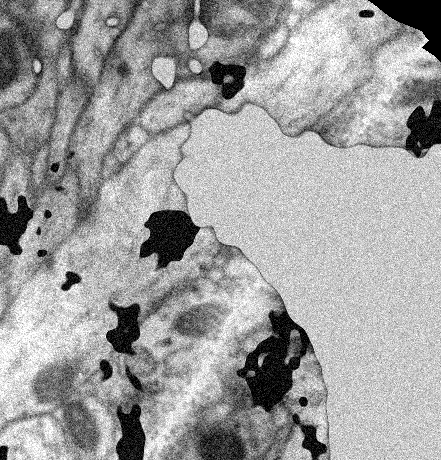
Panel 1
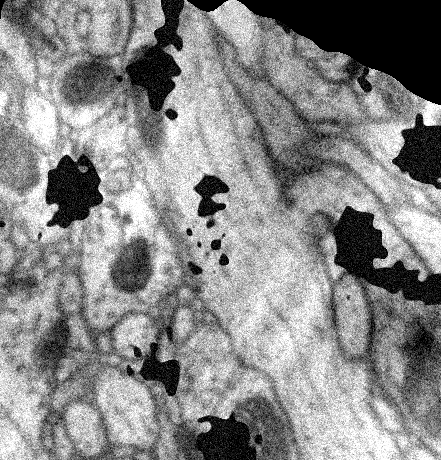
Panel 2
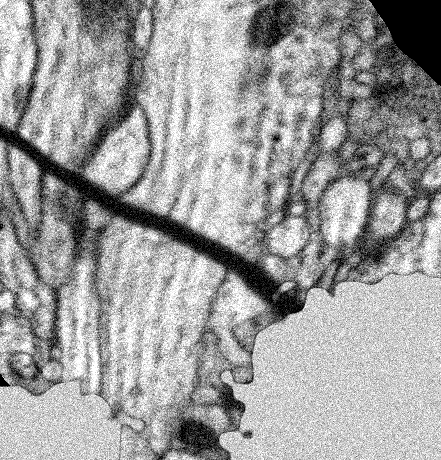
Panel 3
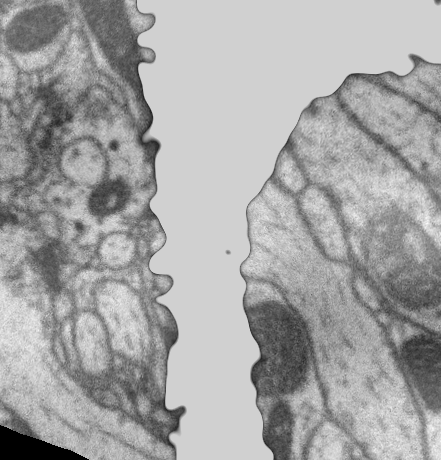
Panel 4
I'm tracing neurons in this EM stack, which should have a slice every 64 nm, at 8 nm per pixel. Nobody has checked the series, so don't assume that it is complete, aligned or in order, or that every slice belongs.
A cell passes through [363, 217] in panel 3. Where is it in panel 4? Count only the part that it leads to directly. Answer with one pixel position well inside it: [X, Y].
[125, 327]

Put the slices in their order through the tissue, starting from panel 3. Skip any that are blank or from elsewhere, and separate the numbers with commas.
3, 1, 2, 4

